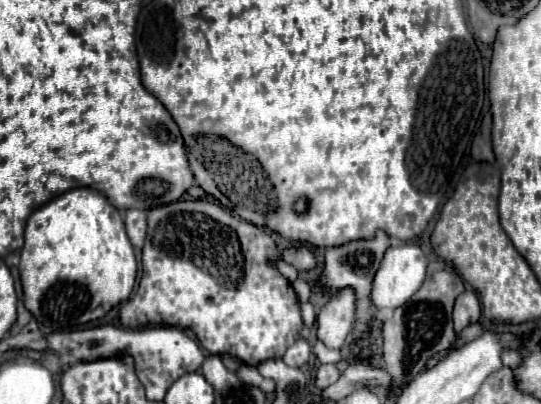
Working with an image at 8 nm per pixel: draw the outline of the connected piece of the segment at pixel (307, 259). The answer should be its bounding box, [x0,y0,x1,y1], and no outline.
[282,247,316,271]

